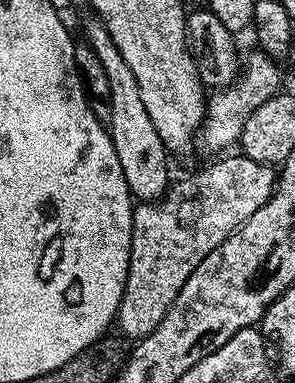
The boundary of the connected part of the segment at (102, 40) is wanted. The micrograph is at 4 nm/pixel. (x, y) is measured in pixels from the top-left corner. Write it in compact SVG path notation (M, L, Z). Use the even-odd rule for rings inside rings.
M92 18L85 23L84 42L99 57L99 61L103 64L103 70L107 73L108 100L111 105L111 117L107 120L107 130L109 136L113 138L115 153L119 153L119 165L123 165L123 177L127 177L127 185L134 200L152 201L160 199L171 186L171 178L169 179L170 152L166 151L165 142L159 137L159 129L155 129L150 115L147 114L147 105L143 105L143 93L139 89L139 81L135 81L135 73L131 73L127 61L123 61L123 53L119 53L115 41L111 41L111 33L102 25L100 18Z

